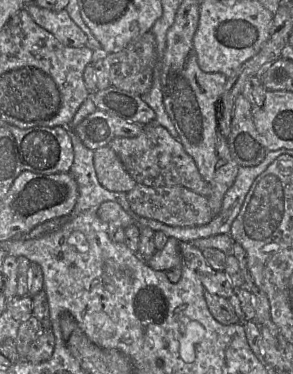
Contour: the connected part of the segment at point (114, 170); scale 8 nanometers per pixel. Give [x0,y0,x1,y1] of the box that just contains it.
[94,145,137,193]

